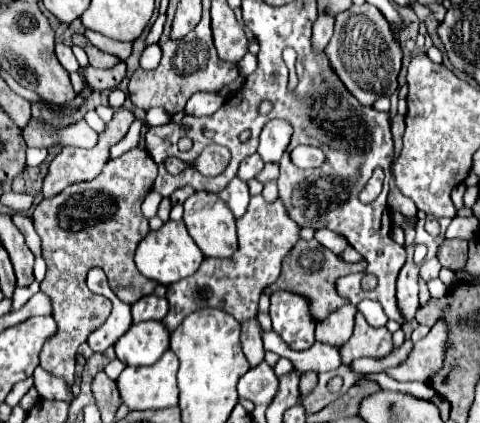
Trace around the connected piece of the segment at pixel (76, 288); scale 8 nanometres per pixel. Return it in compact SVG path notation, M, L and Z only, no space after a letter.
M137 147L117 159L111 159L93 181L73 183L59 195L43 199L33 211L35 229L41 237L43 259L47 263L47 275L41 281L41 291L51 299L53 319L57 321L57 335L45 341L39 359L41 367L47 373L65 379L67 387L73 387L77 347L87 341L91 331L105 323L111 311L107 299L93 295L87 289L87 271L101 267L109 277L111 289L129 305L153 293L157 285L153 279L145 279L133 261L137 245L151 231L149 221L141 213L141 203L151 191L155 177L157 165L149 159L145 149Z

